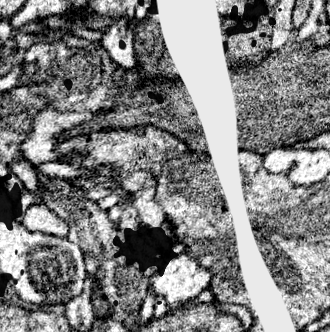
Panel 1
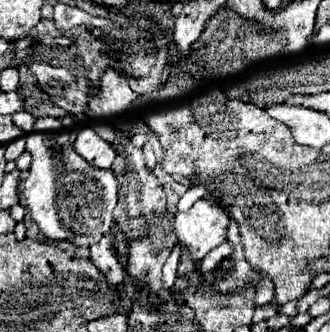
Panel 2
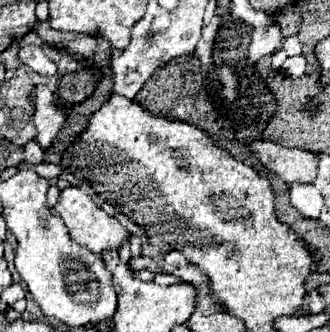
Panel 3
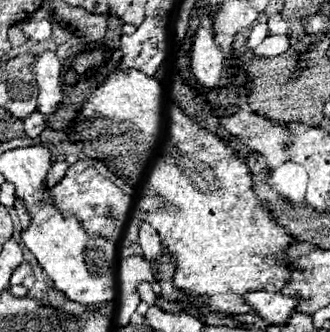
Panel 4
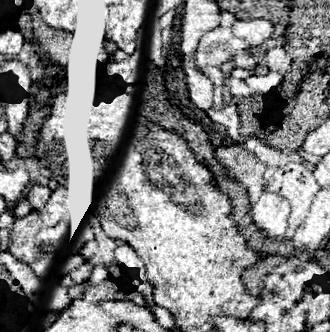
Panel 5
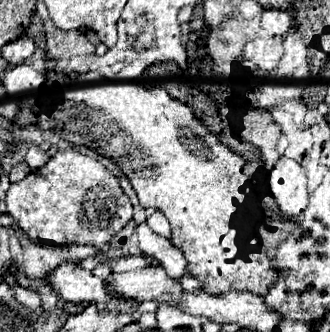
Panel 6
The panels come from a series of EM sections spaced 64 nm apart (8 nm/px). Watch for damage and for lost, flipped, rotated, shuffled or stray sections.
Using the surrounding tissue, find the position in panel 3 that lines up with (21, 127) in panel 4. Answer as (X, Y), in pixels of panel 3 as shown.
(15, 153)

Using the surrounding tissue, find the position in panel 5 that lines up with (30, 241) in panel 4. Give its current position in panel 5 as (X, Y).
(10, 261)

